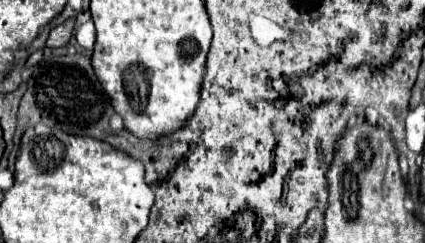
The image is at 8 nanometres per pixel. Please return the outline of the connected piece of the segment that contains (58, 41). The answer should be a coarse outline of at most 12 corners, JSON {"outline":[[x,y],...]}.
{"outline":[[76,18],[52,28],[48,46],[66,46],[70,42]]}

